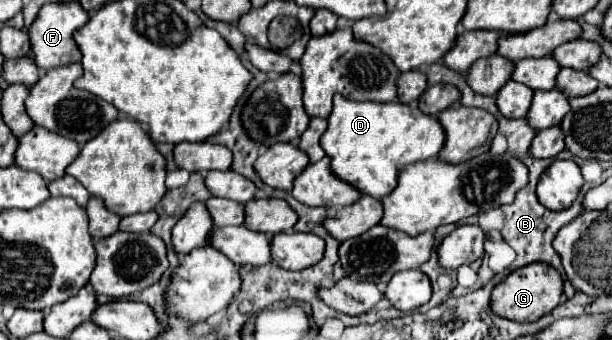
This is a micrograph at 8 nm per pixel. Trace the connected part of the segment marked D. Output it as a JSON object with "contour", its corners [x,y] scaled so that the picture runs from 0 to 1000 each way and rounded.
{"contour":[[[547,282],[544,329],[534,353],[538,371],[525,406],[525,429],[541,465],[541,500],[609,582],[639,571],[658,488],[711,465],[727,424],[721,359],[691,335],[681,312],[672,318],[672,306],[658,300],[577,300]]]}

